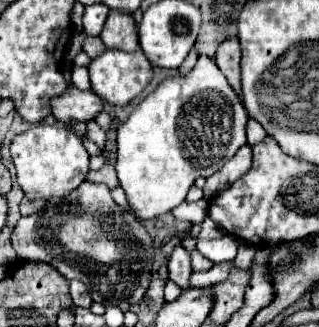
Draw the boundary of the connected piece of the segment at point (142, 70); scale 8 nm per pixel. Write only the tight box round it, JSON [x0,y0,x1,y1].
[88,50,152,106]

